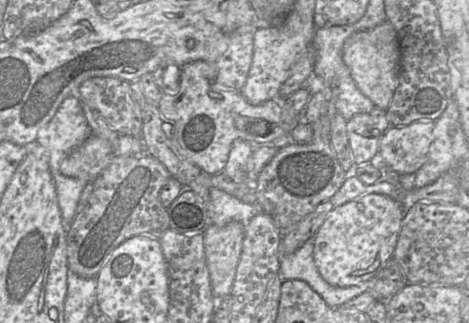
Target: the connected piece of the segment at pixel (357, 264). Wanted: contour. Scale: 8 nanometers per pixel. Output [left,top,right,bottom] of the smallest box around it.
[313,193,405,287]

